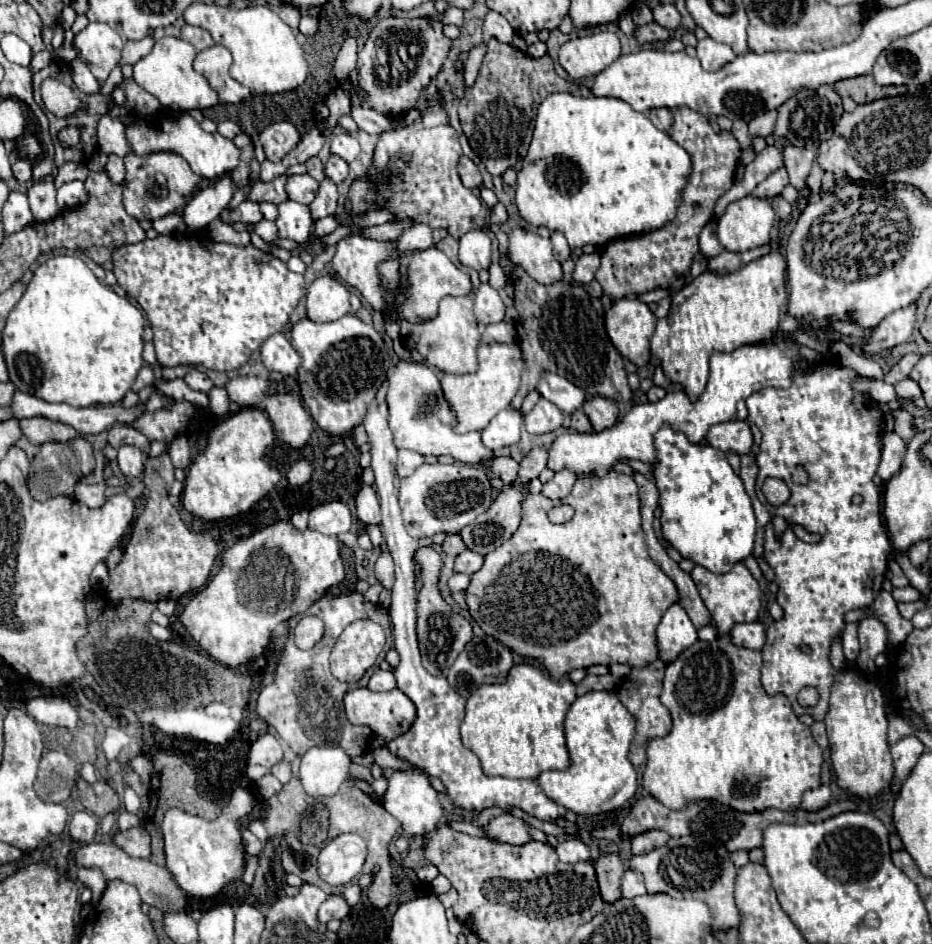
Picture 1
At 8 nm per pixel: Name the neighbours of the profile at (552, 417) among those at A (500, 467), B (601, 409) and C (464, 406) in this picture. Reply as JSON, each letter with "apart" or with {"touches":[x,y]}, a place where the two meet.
{"A":"apart","B":"apart","C":"apart"}

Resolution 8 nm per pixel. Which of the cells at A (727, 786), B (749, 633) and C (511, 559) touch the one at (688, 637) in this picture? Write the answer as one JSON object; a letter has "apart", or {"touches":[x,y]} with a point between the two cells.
{"A":{"touches":[682,651]},"B":"apart","C":{"touches":[658,625]}}

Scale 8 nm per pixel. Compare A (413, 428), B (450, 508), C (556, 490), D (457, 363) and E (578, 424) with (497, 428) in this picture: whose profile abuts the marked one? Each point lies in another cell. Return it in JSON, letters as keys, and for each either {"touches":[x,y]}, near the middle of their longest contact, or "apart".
{"A":{"touches":[484,443]},"B":"apart","C":"apart","D":"apart","E":"apart"}

